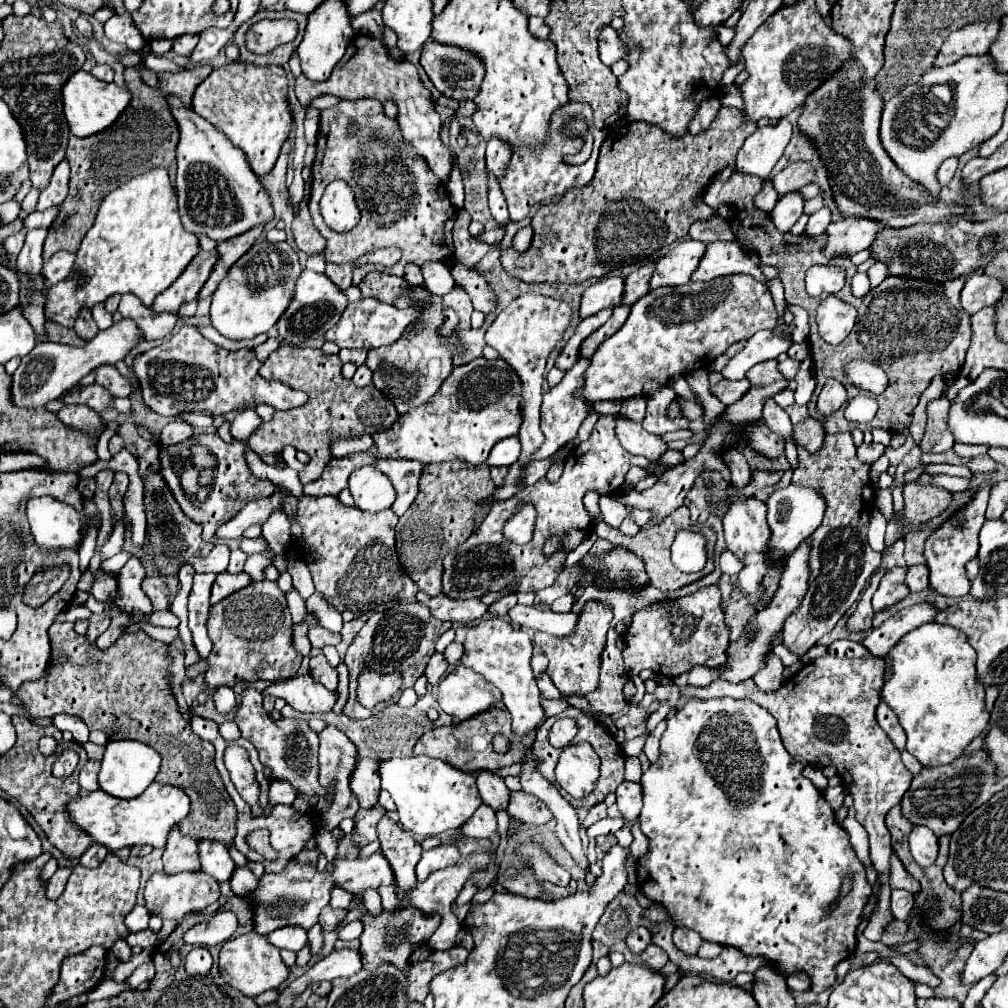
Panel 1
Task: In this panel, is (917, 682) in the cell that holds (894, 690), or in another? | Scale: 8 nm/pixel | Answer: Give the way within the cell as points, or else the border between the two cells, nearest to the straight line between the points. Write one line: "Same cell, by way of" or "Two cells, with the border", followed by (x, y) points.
Same cell, by way of (909, 691)

